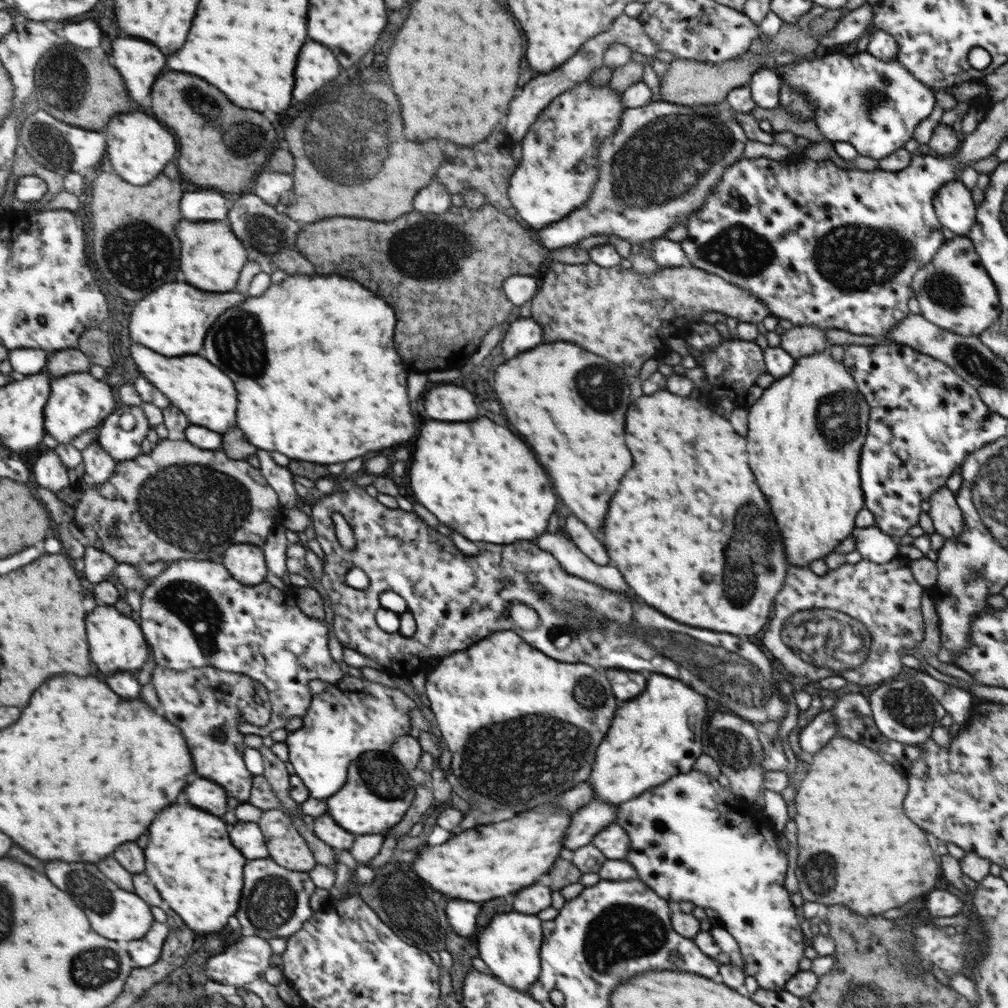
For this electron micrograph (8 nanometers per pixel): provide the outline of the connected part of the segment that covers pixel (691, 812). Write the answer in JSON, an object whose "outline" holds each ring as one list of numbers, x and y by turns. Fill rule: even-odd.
{"outline":[[691,770,672,776,665,783,616,805,615,823,625,831,630,842,629,852,623,860,631,864,638,879,663,900,673,904,685,900,699,908,715,910,720,924,739,946,743,972,757,980,758,988,778,991,784,988,791,976,797,974,797,964,803,958,803,934,797,926,797,916,793,904,789,902,789,894,783,890,783,878,787,872,785,852,777,850,771,834,757,832,757,836,745,836,747,818,739,808,735,810,731,789,723,790,715,779],[725,800,731,804,729,810,715,808,719,804,725,806],[751,844,755,844,755,852,743,852,745,848,751,848]]}

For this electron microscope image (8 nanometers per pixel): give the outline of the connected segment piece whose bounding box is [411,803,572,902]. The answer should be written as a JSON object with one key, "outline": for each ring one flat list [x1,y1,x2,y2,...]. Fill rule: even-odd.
{"outline":[[556,803,553,806,547,804,542,814,531,810,517,814,511,820,465,830,451,836,443,844,425,848,415,858,411,868,423,882,447,898,485,902,491,898,513,895,535,883,537,877,546,873,560,852,565,850,562,838,571,822,571,815]]}

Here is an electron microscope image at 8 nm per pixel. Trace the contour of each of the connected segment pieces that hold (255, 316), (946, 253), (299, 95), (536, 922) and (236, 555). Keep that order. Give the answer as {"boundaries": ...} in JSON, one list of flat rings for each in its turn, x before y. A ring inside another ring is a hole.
{"boundaries":[[[295,274,288,277,279,284,272,284,263,296,247,297,246,301,237,308,231,308,231,312,225,312,217,322,215,328,211,328,207,336,207,348,205,356,211,360,215,366,223,368,227,372,237,388,239,388,239,428,247,434,251,444,259,446,261,450,271,450,271,452,283,452,285,456,293,460,307,460,307,462,319,462,319,464,339,464,353,460,357,456,363,456,367,452,379,450,379,448,389,448,395,444,401,444,409,440,415,432,415,422,411,416,409,408,409,398,407,398,407,368,403,366,399,354,395,352,393,344,395,317,394,312,377,296,373,296,369,290,361,288,355,280,345,280,341,276,321,276]],[[950,235,943,244,935,264,925,264,915,272,915,300,922,317,959,336,978,337,1000,313,996,288,979,264,972,241,957,235]],[[307,42,307,48,303,48,303,56,299,56,295,102,309,100,315,92,327,86,327,82,337,78,339,72,341,64,327,46]],[[515,911,493,915,483,930,476,936,477,957,488,966,491,974,509,988,528,994,531,983,537,980,540,971,540,942,542,921,535,915]],[[255,544,231,546,223,563,237,580,252,587,265,583,269,574,266,554]]]}

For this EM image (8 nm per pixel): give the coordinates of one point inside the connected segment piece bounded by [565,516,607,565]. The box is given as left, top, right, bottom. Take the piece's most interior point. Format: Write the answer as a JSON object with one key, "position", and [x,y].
{"position":[589,544]}

